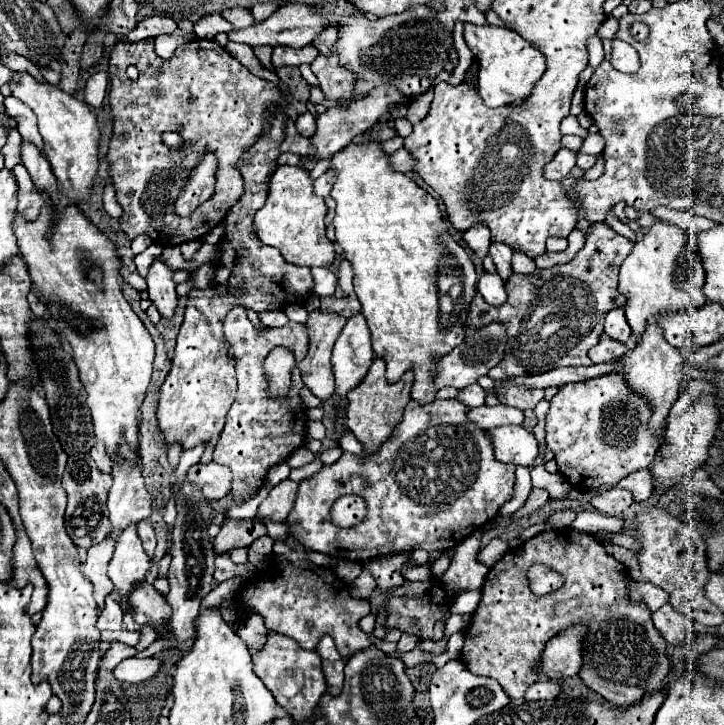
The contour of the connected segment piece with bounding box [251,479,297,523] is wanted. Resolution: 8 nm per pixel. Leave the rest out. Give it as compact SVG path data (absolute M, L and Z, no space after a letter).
M291 479L281 481L271 489L271 493L263 499L259 505L255 517L251 521L275 521L275 523L285 523L287 515L291 511L291 505L295 501L297 493L297 483Z

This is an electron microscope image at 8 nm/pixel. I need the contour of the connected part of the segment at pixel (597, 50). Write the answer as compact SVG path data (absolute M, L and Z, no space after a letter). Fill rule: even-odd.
M593 35L589 39L589 65L593 69L597 69L603 63L603 59L605 59L605 51L601 47L601 39L597 35Z

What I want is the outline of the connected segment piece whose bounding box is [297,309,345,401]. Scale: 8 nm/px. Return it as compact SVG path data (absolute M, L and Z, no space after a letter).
M315 309L309 313L307 329L309 329L309 353L297 367L301 369L303 383L311 389L315 397L321 401L329 399L335 391L333 365L331 365L331 349L335 345L337 335L345 325L343 315L335 311Z

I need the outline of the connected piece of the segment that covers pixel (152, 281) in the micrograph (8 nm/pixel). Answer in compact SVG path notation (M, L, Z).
M157 257L151 263L149 275L147 275L147 285L149 285L147 293L149 293L149 299L153 301L153 305L159 309L159 313L163 317L171 317L177 307L177 293L175 293L173 271L161 257Z

